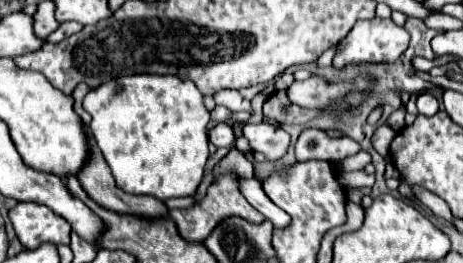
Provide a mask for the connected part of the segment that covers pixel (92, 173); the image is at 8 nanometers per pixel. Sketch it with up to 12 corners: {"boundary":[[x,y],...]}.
{"boundary":[[89,133],[89,161],[77,173],[87,195],[115,213],[165,217],[167,207],[117,189]]}

